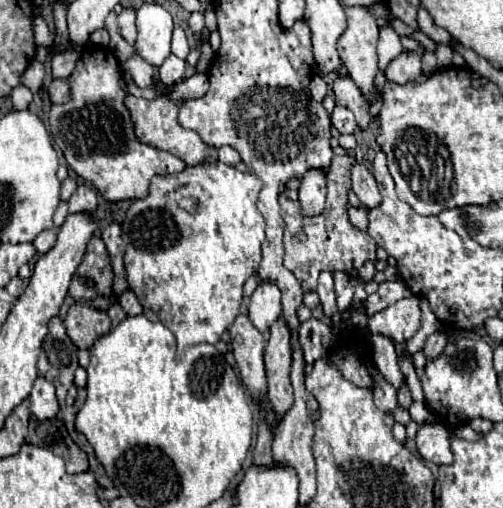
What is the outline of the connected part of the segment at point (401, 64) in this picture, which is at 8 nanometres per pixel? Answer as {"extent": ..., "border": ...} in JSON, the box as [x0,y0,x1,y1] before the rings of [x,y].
{"extent":[385,38,423,84],"border":[[[401,38],[405,52],[397,56],[385,70],[385,76],[389,82],[395,84],[407,84],[411,80],[417,80],[421,76],[421,52],[423,48],[411,40],[411,38]]]}

